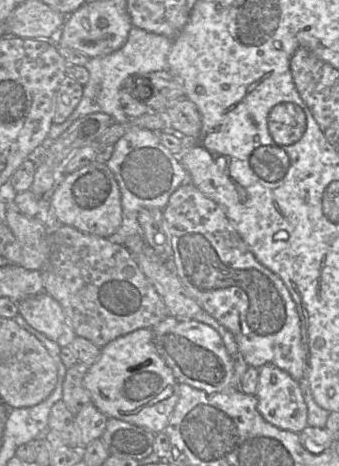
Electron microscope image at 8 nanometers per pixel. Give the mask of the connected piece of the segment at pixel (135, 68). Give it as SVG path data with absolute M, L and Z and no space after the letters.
M132 26L126 43L118 50L103 57L89 58L84 66L89 71L89 81L83 86L83 95L73 113L62 124L52 124L46 143L50 143L65 132L70 125L79 118L92 113L106 113L115 123L130 124L130 120L122 111L119 92L126 78L134 74L146 74L150 72L168 69L167 57L172 46L173 39L163 35L150 33Z

